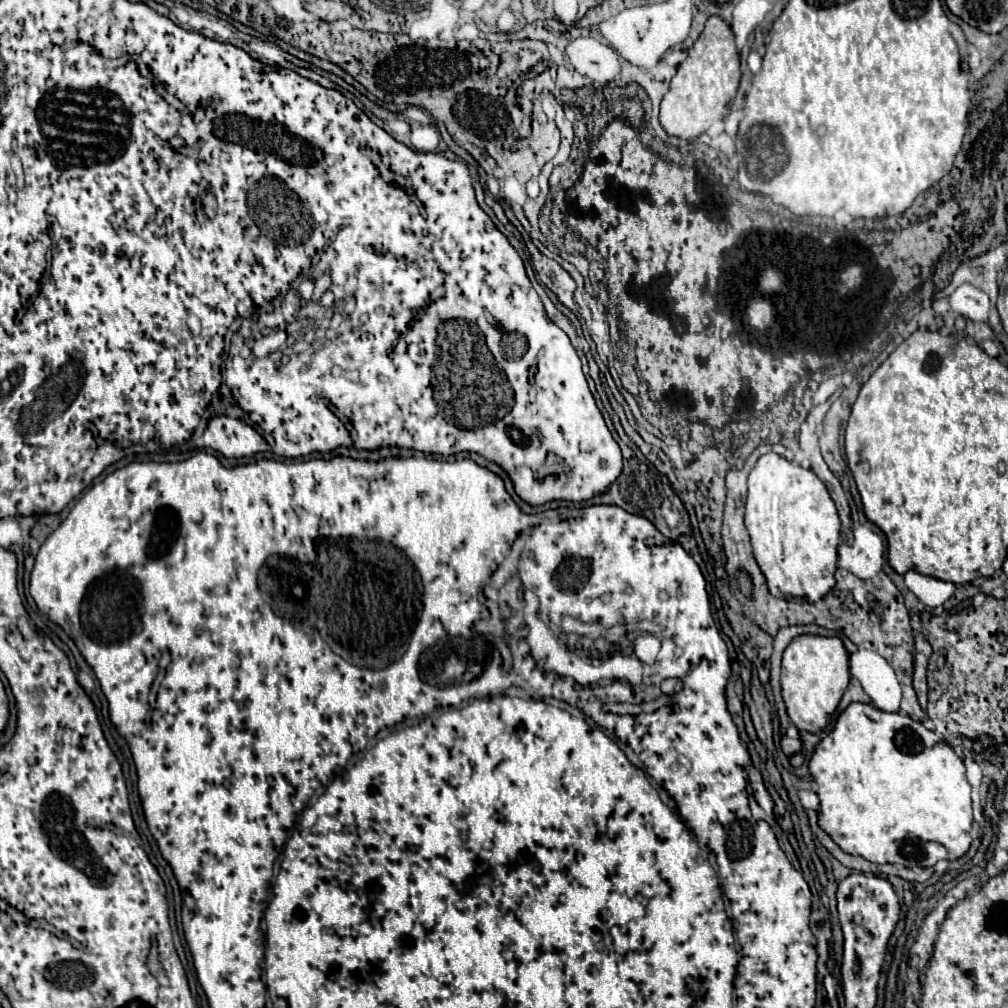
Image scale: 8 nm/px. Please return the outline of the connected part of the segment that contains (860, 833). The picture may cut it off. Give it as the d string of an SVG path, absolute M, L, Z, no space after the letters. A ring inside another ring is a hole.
M851 702L837 718L833 730L817 744L811 760L809 760L809 772L813 774L813 780L817 784L817 796L821 800L819 808L819 826L835 840L835 844L847 852L863 856L869 862L879 864L903 864L903 866L935 866L937 860L955 860L963 856L971 846L971 826L973 826L973 810L971 810L971 784L965 778L965 766L961 758L953 752L945 740L941 740L935 732L927 730L921 722L909 718L901 712L883 712L871 704L863 702Z

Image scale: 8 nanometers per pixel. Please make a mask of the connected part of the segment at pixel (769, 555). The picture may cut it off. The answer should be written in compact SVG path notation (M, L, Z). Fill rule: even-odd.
M775 452L763 454L753 472L749 474L749 496L745 504L745 526L751 538L753 556L767 578L769 590L779 590L783 596L793 600L817 602L835 586L835 570L837 570L837 546L841 522L837 516L835 502L831 500L825 484L811 472L801 468L795 462L785 460Z

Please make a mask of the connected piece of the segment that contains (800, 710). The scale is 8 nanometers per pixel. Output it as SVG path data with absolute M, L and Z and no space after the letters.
M801 634L783 652L781 686L783 700L791 722L799 730L819 732L827 726L847 684L849 684L849 654L837 636Z

